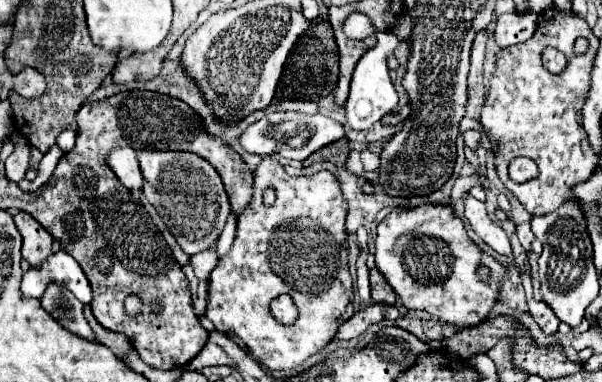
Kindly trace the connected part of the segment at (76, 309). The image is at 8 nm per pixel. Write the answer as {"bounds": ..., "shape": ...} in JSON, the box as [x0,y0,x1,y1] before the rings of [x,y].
{"bounds":[40,285,94,341],"shape":[[[48,285],[40,301],[42,301],[42,307],[54,319],[58,319],[62,327],[70,329],[72,333],[88,341],[94,341],[94,333],[82,315],[82,303],[76,297],[72,297],[72,293],[68,293],[66,289],[60,289],[60,285]]]}

